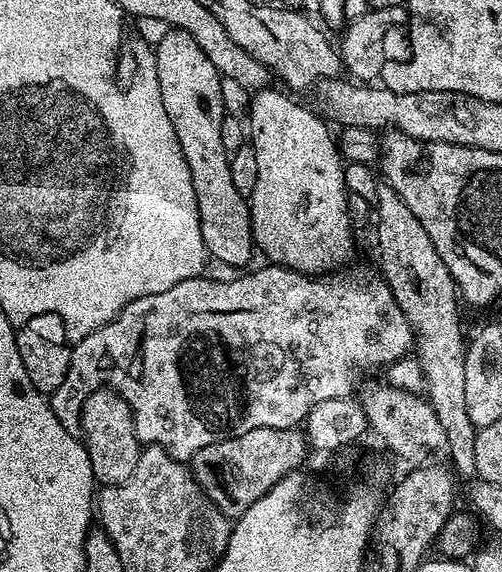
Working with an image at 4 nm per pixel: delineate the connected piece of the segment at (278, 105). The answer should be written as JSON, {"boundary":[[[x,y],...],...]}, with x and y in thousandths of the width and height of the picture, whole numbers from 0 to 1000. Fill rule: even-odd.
{"boundary":[[[518,157],[502,170],[498,182],[496,252],[508,260],[516,309],[512,329],[504,329],[496,343],[500,406],[508,411],[510,432],[520,444],[524,437],[532,449],[526,453],[552,465],[596,472],[602,479],[641,483],[689,467],[699,451],[703,400],[691,376],[685,285],[669,243],[651,229],[653,215],[641,205],[635,208],[616,187],[586,178],[578,163],[556,157]]]}

